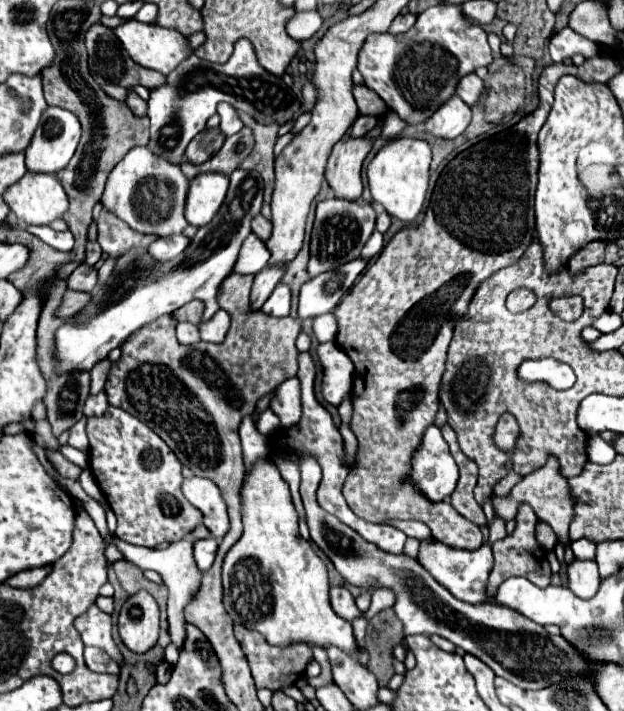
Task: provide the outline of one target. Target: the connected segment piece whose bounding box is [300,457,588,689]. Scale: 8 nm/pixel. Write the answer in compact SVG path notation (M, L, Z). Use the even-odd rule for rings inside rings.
M302 457L300 459L300 473L302 473L302 483L300 483L300 495L302 495L302 503L306 509L306 519L308 519L308 527L310 527L310 537L312 541L330 557L330 561L334 563L334 567L338 569L338 573L352 585L358 585L362 589L374 591L378 587L390 587L396 593L396 603L394 603L394 611L398 615L398 619L404 623L404 635L440 635L448 641L452 641L456 647L464 649L466 653L472 653L474 657L478 657L480 661L484 661L498 677L504 677L506 681L514 683L516 687L522 689L544 689L548 685L560 683L566 677L572 675L584 675L586 667L588 667L588 659L584 659L568 641L564 641L560 635L550 635L546 633L546 629L538 623L532 623L528 617L502 607L502 605L494 605L494 603L480 603L480 605L472 605L472 603L464 603L460 599L456 599L452 593L448 593L448 589L444 589L416 559L408 557L408 555L390 555L380 551L376 545L364 541L354 529L348 529L344 523L340 523L336 517L332 517L330 513L324 513L324 509L320 509L318 501L316 501L316 489L320 485L320 465L314 457Z

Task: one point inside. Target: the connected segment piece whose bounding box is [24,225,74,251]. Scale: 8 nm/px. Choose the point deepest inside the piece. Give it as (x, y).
(64, 241)

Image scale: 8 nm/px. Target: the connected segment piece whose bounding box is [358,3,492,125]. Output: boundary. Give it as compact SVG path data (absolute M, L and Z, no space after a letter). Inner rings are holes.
M434 5L422 11L408 33L392 35L392 33L374 33L366 39L360 57L358 57L358 71L364 77L364 85L374 89L386 105L398 113L398 117L410 125L424 123L448 97L456 93L456 85L460 77L472 73L478 67L488 67L492 63L490 45L486 41L486 31L472 23L468 17L462 15L460 5Z

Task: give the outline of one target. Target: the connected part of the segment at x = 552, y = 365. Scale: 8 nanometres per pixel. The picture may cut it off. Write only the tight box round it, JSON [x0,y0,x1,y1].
[520,357,572,389]

